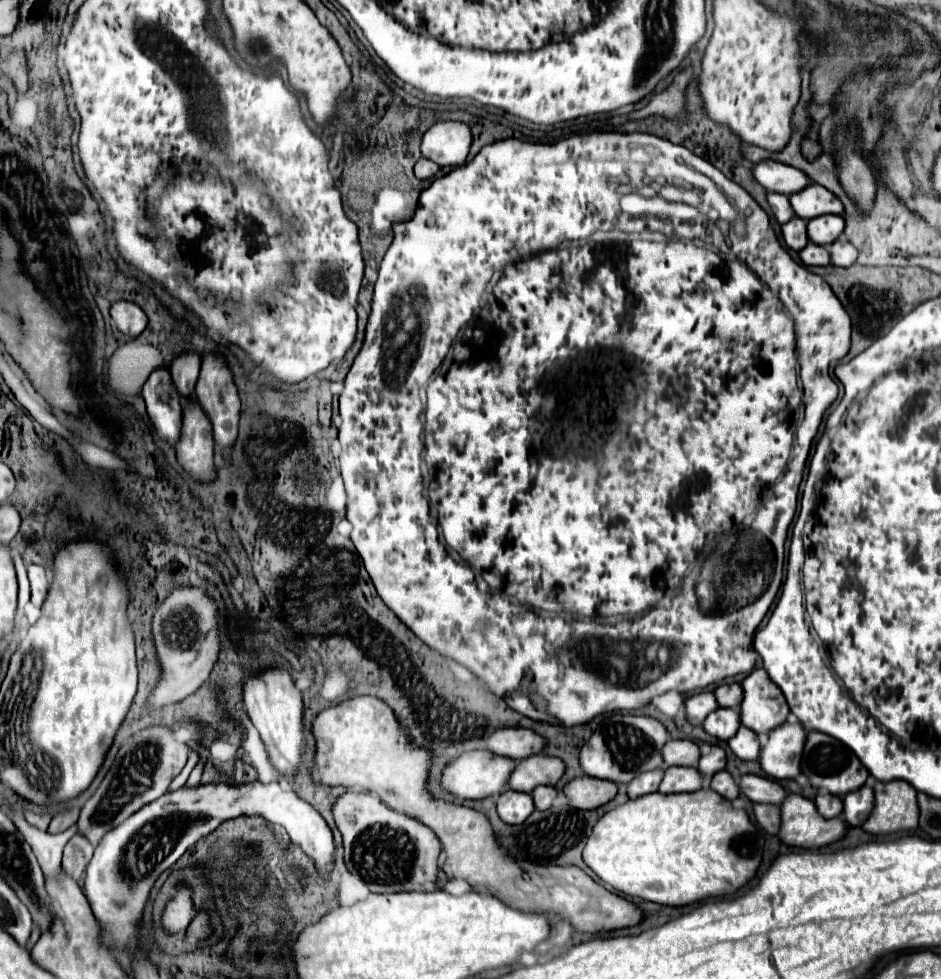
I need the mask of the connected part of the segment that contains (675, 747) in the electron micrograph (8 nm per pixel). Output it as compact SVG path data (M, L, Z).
M668 740L662 748L664 768L668 766L692 766L700 758L700 750L692 740Z

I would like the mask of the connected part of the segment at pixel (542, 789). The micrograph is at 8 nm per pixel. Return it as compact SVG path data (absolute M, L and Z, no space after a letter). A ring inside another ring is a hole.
M536 786L536 788L532 790L532 798L534 798L536 810L546 810L546 808L550 808L554 796L556 796L556 790L554 790L552 786Z

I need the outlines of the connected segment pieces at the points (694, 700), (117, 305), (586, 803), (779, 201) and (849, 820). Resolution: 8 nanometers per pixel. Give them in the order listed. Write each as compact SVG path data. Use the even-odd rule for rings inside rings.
M698 692L690 698L686 698L686 720L692 726L700 726L704 716L714 712L716 708L718 708L718 704L716 704L716 698L712 692Z
M126 300L114 302L110 306L110 316L114 320L116 330L128 338L136 338L146 328L146 314L134 302Z
M590 776L574 778L564 786L568 804L572 804L572 808L580 808L580 810L592 810L592 808L606 804L608 800L612 800L616 796L616 790L618 790L618 786L614 782L598 780L598 778L590 778Z
M768 192L766 200L768 200L768 204L770 204L770 208L772 208L774 218L778 220L778 224L784 224L784 222L788 222L794 216L792 206L788 202L788 196L778 194L778 192Z
M864 784L864 788L858 788L856 792L850 792L848 796L844 796L844 810L842 810L842 818L848 826L858 826L862 824L870 810L872 810L872 788L868 784Z

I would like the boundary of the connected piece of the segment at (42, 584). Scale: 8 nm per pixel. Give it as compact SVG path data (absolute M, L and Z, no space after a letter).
M36 564L28 566L28 578L30 578L30 586L32 586L32 604L40 608L46 600L46 592L50 588L50 582L46 578L44 568L40 568Z

